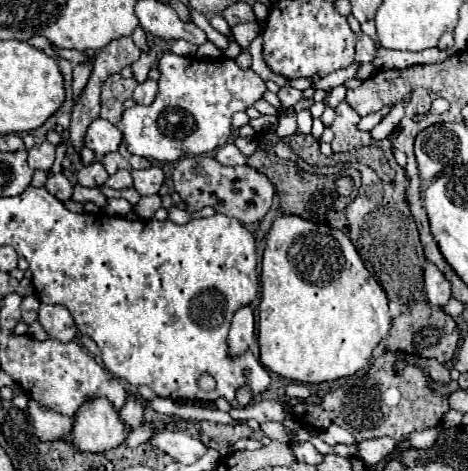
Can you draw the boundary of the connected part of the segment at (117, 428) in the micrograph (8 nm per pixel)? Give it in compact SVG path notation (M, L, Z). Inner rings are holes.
M92 399L74 417L72 445L80 451L102 453L122 445L128 433L130 427L120 421L120 413L108 399Z

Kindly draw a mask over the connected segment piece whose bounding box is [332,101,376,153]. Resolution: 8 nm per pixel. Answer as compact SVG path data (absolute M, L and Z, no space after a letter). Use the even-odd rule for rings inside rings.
M342 101L336 109L336 119L332 123L334 131L334 141L332 141L332 151L350 151L350 147L362 147L362 145L374 145L376 141L370 139L370 133L362 133L356 129L360 121L360 115L350 109L346 101Z

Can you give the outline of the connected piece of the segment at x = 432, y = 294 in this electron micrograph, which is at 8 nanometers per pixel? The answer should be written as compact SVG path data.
M426 263L426 267L424 267L424 291L426 291L428 303L432 307L446 307L452 297L450 283L432 263Z

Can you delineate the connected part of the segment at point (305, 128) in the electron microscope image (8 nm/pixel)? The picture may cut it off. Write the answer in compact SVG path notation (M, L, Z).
M303 110L297 115L297 131L302 135L310 134L312 128L313 117L308 110Z

